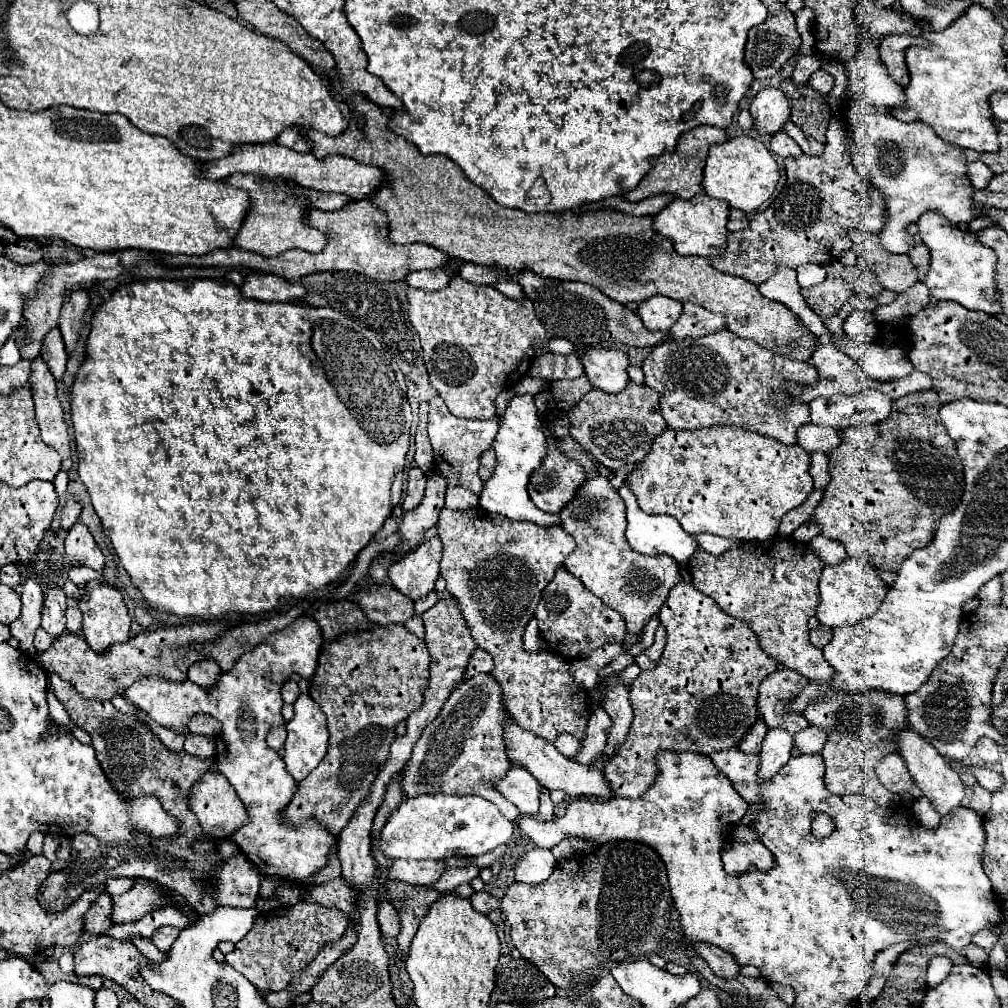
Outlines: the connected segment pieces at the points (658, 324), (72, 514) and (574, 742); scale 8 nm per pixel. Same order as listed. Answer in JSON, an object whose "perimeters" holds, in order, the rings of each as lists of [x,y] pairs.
{"perimeters":[[[[650,297],[638,305],[638,313],[646,329],[668,331],[682,315],[682,303],[668,297]]],[[[68,497],[68,501],[66,501],[66,505],[64,505],[64,509],[62,509],[62,515],[60,515],[60,523],[62,523],[62,529],[70,529],[76,521],[78,521],[78,515],[80,515],[80,503],[76,501],[76,499],[72,499],[72,497]]],[[[562,733],[558,735],[558,739],[554,741],[554,747],[564,755],[564,757],[574,757],[580,751],[580,741],[570,735],[570,733]]]]}

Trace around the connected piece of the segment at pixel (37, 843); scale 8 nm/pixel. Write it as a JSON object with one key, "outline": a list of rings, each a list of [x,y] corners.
{"outline":[[[42,833],[32,835],[32,837],[28,839],[28,843],[26,843],[30,855],[42,855],[42,845],[44,845],[44,835],[42,835]]]}

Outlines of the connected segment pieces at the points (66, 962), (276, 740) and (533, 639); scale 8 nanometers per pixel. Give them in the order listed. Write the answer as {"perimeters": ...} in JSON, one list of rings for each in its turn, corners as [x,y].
{"perimeters":[[[[70,951],[60,953],[58,963],[60,963],[60,969],[62,969],[66,975],[74,975],[74,957],[72,957]]],[[[284,727],[272,729],[272,731],[268,733],[268,745],[270,745],[274,751],[282,751],[284,741],[286,741],[286,729],[284,729]]],[[[533,617],[528,623],[523,636],[523,645],[527,651],[538,652],[540,650],[540,631],[536,618]]]]}

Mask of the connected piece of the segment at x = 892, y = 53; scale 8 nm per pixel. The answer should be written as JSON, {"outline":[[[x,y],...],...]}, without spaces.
{"outline":[[[890,35],[890,37],[884,37],[878,45],[880,61],[888,67],[890,77],[902,87],[906,87],[910,83],[906,61],[904,61],[904,51],[910,45],[927,47],[928,44],[924,39],[918,39],[916,35]]]}

